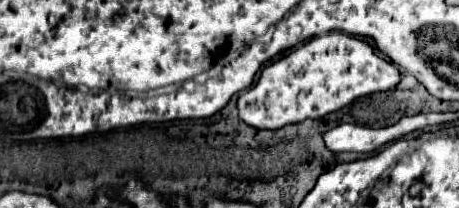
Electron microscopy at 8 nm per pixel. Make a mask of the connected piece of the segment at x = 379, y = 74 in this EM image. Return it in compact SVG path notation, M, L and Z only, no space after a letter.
M323 34L289 56L263 68L257 84L237 100L239 118L253 128L277 130L307 118L323 118L359 96L389 90L399 82L399 70L377 56L373 46L347 34Z

